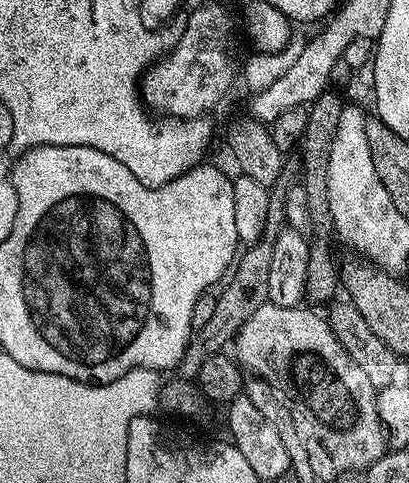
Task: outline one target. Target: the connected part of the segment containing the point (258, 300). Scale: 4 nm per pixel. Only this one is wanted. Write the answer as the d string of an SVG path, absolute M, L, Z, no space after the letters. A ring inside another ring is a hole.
M281 178L278 183L270 189L270 200L268 217L265 218L265 230L262 231L262 238L257 243L246 247L238 257L228 280L224 283L225 288L218 293L215 314L212 315L208 324L203 329L197 330L191 340L187 343L185 354L179 360L177 370L184 379L198 379L202 363L206 359L215 355L220 355L234 341L238 332L263 306L269 302L269 271L273 258L273 247L277 240L277 235L286 227L286 194L290 188L290 183Z

